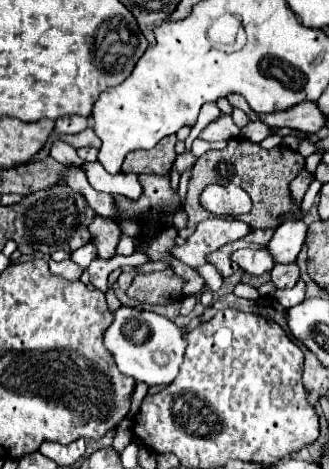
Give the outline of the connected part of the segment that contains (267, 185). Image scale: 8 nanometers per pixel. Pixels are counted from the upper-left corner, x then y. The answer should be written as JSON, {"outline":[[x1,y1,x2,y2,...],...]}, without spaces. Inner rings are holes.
{"outline":[[232,138,224,150,210,150,208,154,204,154,198,160,198,166,194,166,188,196,186,196,186,206,184,206,184,210,188,214,188,222,186,222,184,230,182,228,178,230,178,236,188,238,196,230,198,222,212,216,212,214,206,214,206,210,202,210,202,206,196,204,196,198,198,198,200,190,204,190,208,184,222,184,222,182,236,182,252,198,252,212,238,216,238,220,246,222,252,230,278,228,280,218,284,214,288,214,288,212,298,214,298,210,300,210,300,206,292,202,290,182,296,178,296,174,302,170,302,166,304,166,304,158,298,152,294,152,294,150,284,152,280,148,264,150,262,146,256,146,254,142,250,142,246,138]]}

